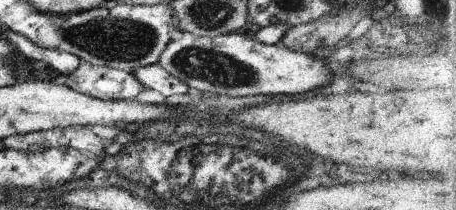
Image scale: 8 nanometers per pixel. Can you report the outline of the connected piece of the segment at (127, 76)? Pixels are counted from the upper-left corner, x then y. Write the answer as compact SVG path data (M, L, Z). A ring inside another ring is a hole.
M84 61L71 74L59 76L61 85L96 99L134 98L145 90L131 73L106 66L92 66Z

